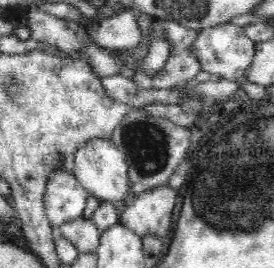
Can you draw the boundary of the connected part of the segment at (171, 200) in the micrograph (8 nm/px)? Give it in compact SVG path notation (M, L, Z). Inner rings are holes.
M161 185L137 195L120 213L120 223L143 237L147 233L165 238L173 227L173 209L177 205L177 190Z

